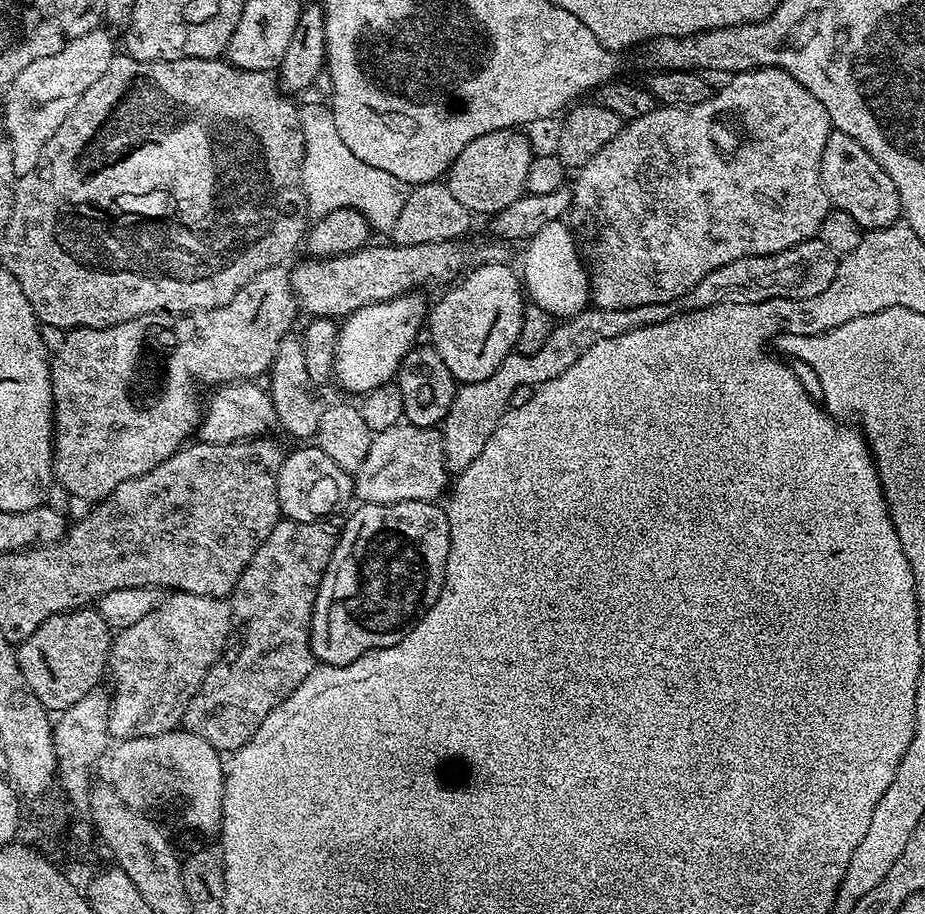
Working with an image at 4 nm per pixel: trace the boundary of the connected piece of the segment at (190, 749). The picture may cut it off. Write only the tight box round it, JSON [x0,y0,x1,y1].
[106,728,226,833]

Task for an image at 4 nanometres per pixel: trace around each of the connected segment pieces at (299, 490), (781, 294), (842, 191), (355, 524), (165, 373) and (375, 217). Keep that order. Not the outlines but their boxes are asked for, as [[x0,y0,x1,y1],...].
[[278,446,354,522],[442,238,839,474],[820,130,901,230],[310,500,450,666],[50,266,298,502],[300,103,409,234]]

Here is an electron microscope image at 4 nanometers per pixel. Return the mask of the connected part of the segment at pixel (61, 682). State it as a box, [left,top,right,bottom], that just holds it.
[16,607,113,714]

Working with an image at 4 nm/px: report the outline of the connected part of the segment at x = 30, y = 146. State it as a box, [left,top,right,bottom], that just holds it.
[4,27,118,177]

